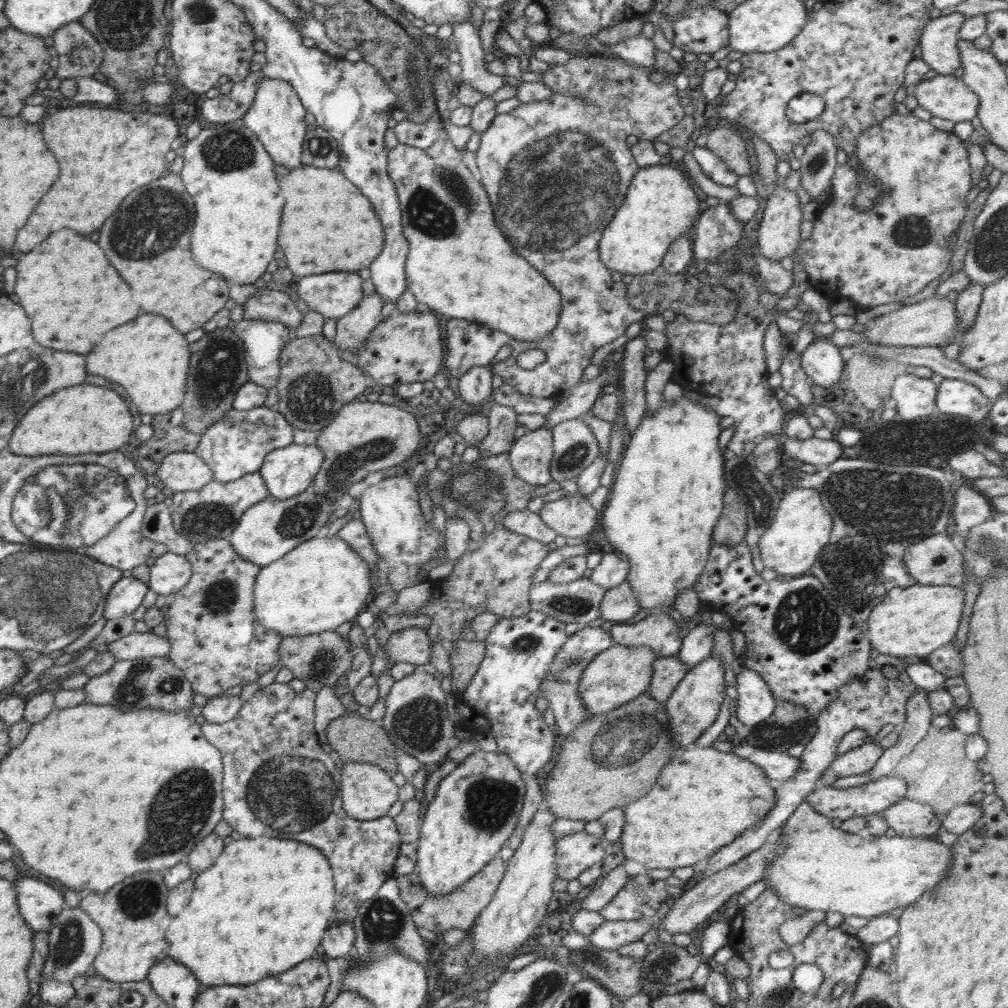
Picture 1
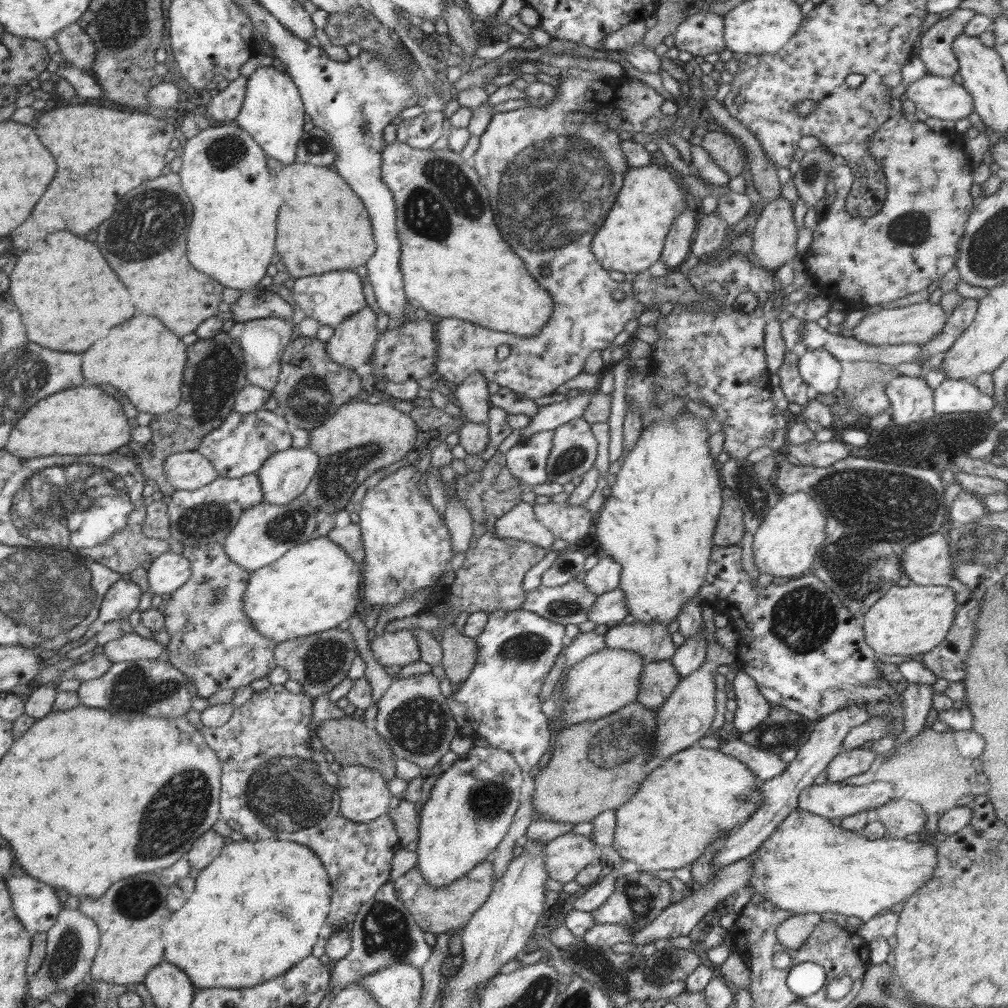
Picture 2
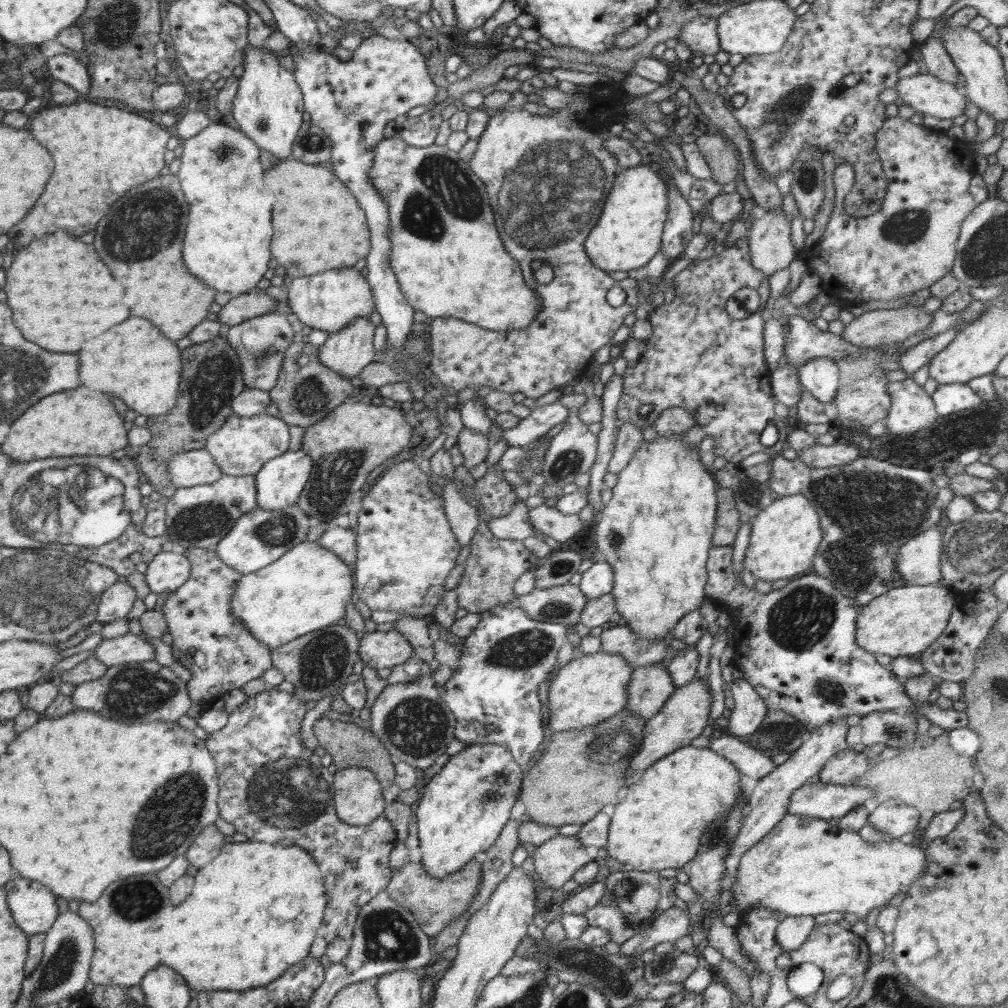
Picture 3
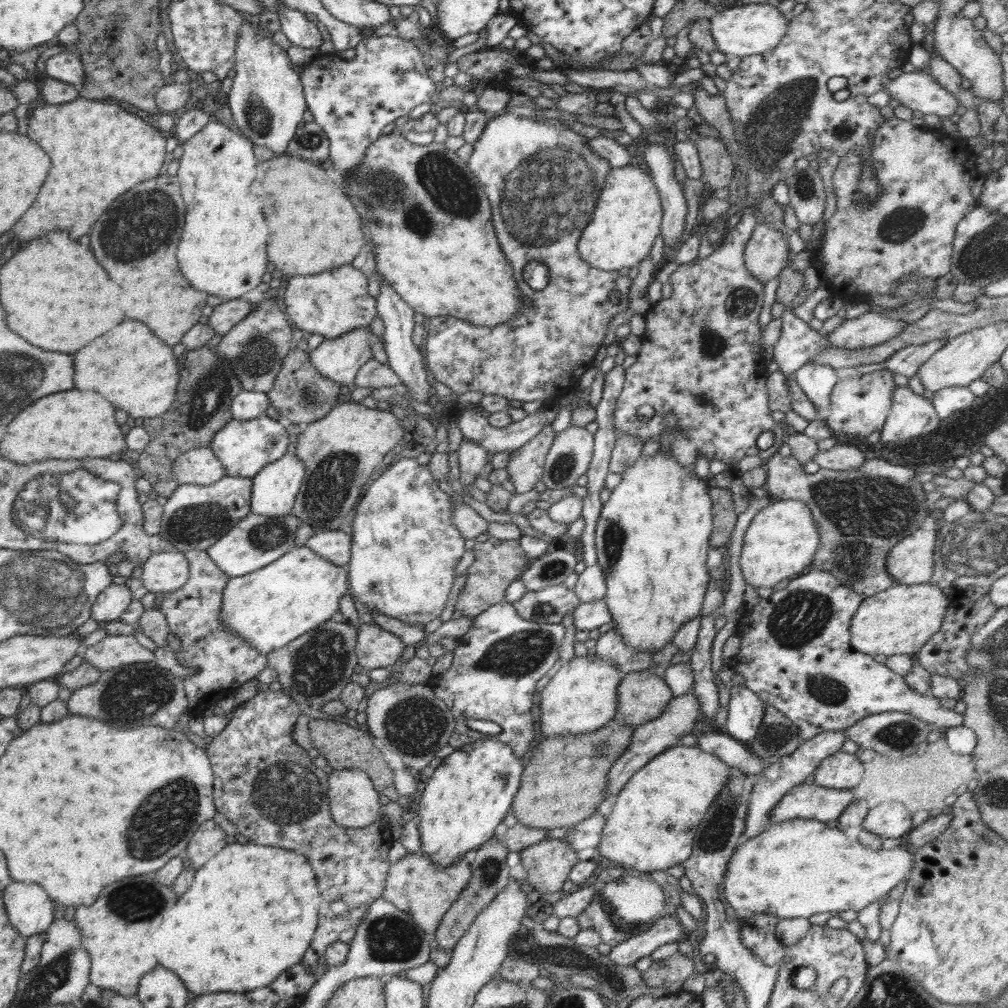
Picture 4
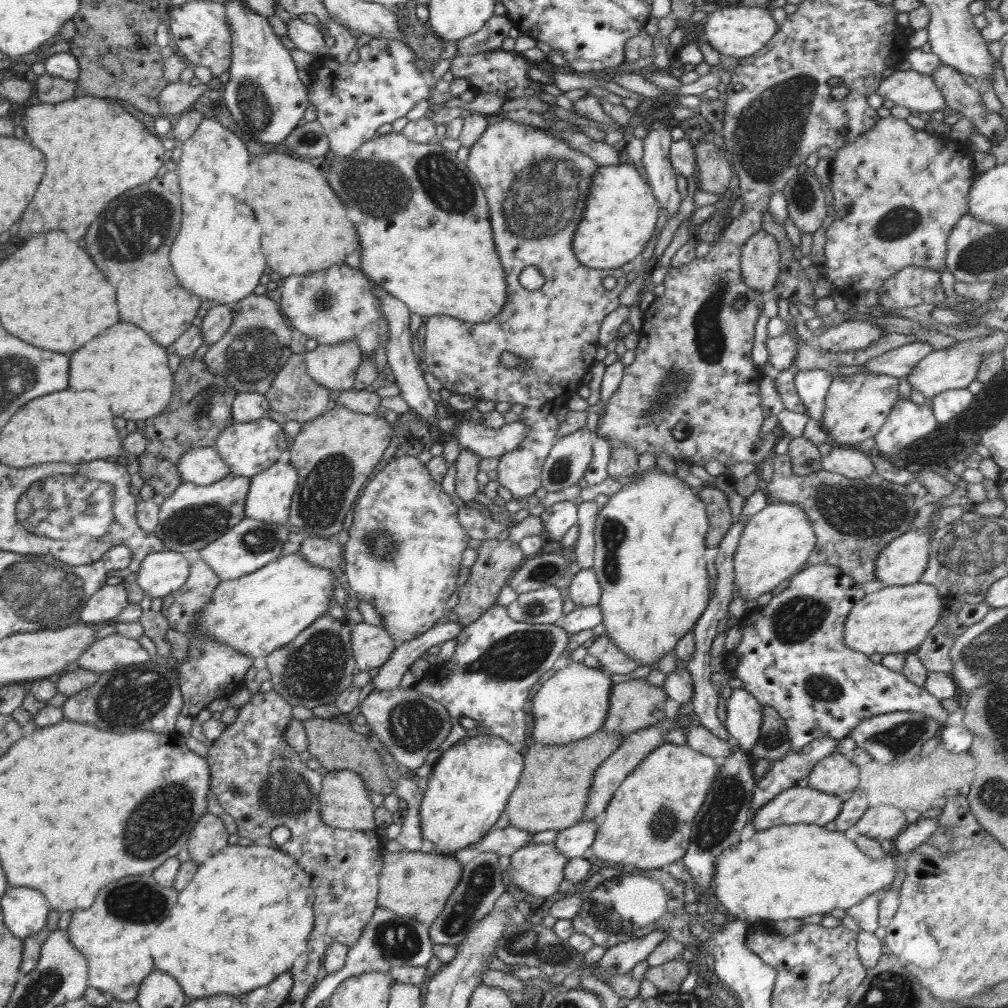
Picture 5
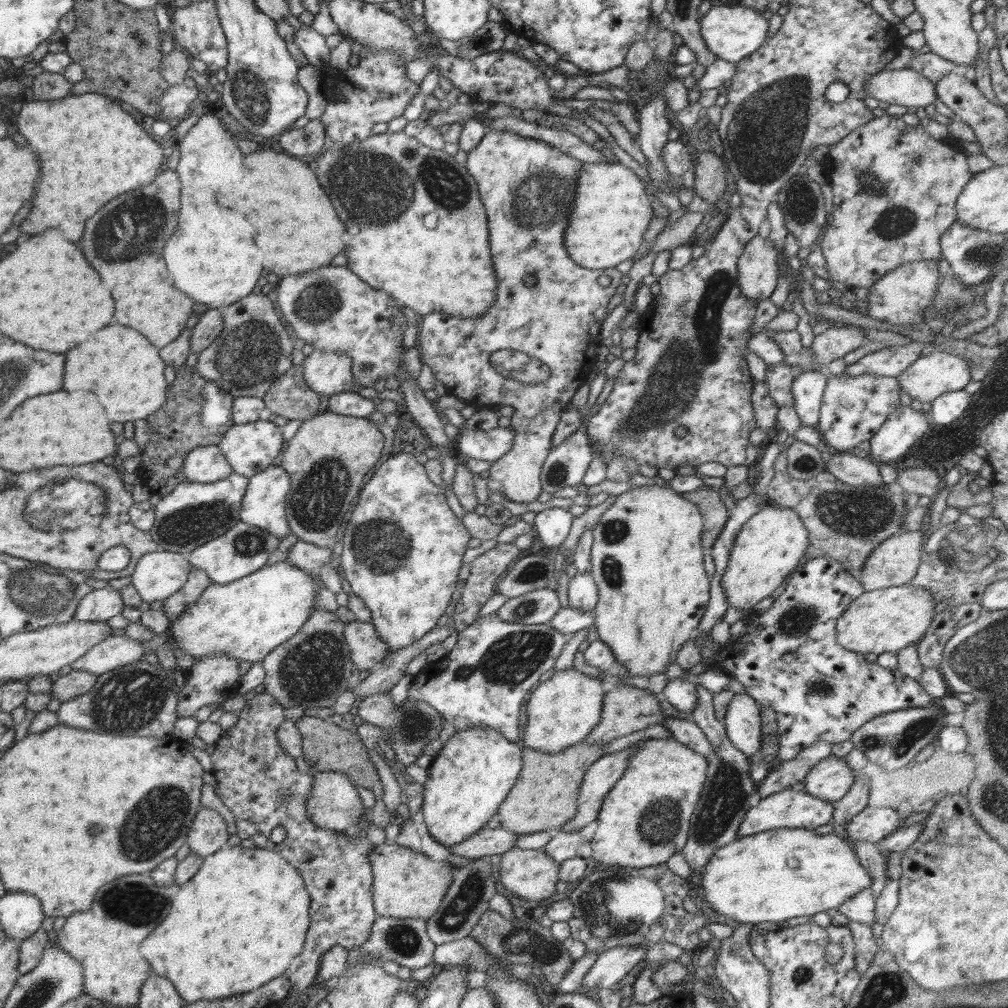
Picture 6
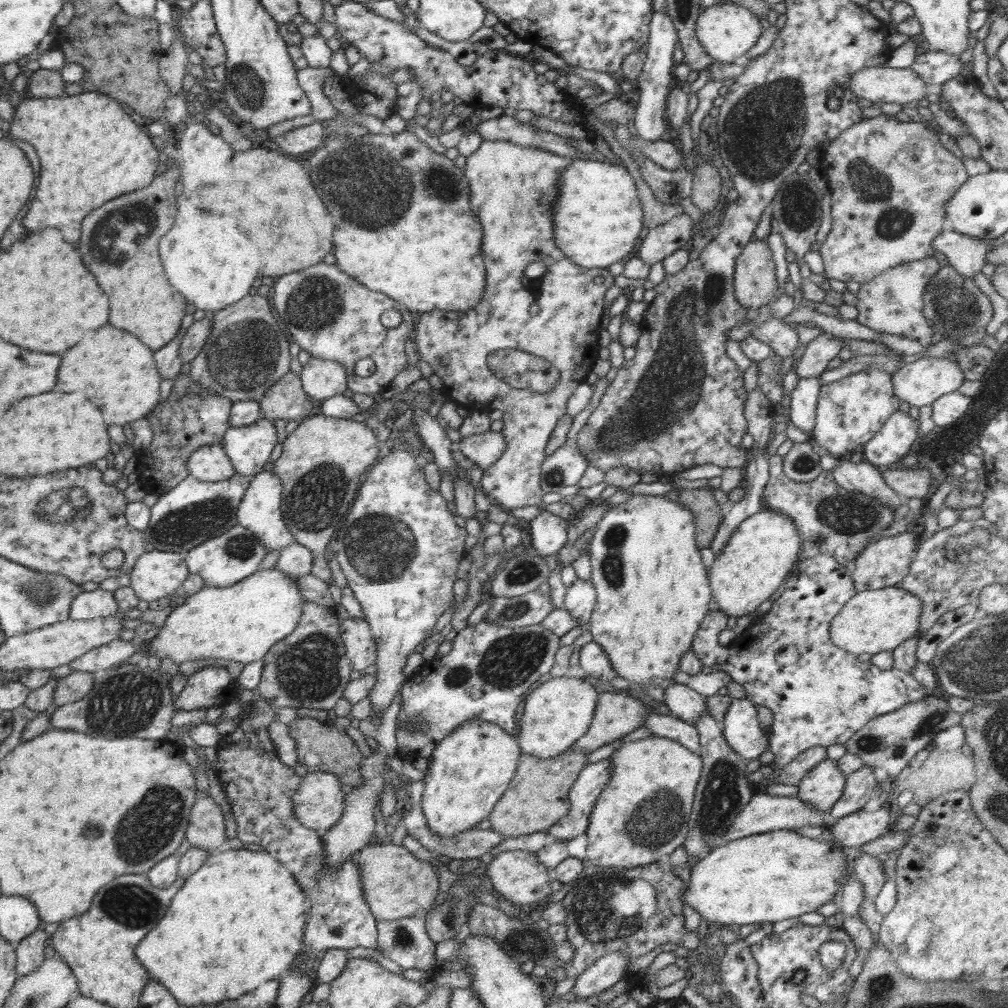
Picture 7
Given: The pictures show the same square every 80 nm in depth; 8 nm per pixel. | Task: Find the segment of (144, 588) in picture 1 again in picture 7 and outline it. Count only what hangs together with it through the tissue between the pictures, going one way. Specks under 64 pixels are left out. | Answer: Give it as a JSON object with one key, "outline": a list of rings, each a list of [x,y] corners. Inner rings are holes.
{"outline":[[[98,587],[92,591],[82,591],[74,597],[69,618],[88,621],[93,618],[111,617],[116,613],[119,613],[119,607],[113,592]]]}

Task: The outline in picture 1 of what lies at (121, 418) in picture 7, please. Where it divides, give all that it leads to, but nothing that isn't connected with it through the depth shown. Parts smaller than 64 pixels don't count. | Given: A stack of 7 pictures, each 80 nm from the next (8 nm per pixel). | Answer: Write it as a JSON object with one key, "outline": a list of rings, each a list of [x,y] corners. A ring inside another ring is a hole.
{"outline":[[[144,314],[124,326],[110,330],[104,340],[84,356],[86,372],[124,386],[126,394],[132,398],[141,414],[154,415],[172,412],[182,404],[190,357],[186,336],[158,314]]]}

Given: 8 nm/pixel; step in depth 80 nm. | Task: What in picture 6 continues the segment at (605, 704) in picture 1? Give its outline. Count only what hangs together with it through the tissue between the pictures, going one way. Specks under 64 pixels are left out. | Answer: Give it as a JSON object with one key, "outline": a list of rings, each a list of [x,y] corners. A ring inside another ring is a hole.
{"outline":[[[578,670],[556,671],[552,678],[540,683],[528,700],[528,714],[526,714],[528,720],[526,720],[527,726],[524,726],[522,743],[527,748],[555,754],[584,741],[602,718],[602,706],[604,706],[607,684],[608,682],[604,678],[589,677]]]}

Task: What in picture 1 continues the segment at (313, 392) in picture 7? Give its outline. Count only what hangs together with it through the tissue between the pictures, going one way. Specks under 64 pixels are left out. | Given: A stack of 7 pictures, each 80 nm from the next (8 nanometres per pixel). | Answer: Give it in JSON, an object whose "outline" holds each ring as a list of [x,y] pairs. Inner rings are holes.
{"outline":[[[377,292],[363,295],[358,306],[337,320],[337,332],[333,344],[340,355],[354,360],[354,354],[357,354],[372,330],[384,319],[383,305],[382,297]]]}

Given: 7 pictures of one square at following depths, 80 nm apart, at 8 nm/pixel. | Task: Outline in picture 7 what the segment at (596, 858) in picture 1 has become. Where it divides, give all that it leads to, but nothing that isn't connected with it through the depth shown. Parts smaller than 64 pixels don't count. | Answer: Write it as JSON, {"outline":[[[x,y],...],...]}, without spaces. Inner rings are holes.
{"outline":[[[506,851],[501,852],[487,864],[485,873],[496,892],[502,894],[504,898],[516,904],[532,904],[538,900],[550,898],[553,892],[550,882],[552,870],[544,866],[534,852],[528,851]]]}

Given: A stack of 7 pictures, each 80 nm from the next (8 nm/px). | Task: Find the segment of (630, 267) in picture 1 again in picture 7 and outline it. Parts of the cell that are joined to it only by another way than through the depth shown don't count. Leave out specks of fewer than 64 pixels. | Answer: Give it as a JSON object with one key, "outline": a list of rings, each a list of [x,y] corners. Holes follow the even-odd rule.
{"outline":[[[576,158],[573,159],[570,166],[567,166],[567,169],[564,169],[561,172],[557,184],[559,184],[557,188],[558,191],[560,191],[560,194],[558,194],[558,200],[556,200],[556,204],[554,204],[554,216],[552,216],[552,219],[554,219],[554,243],[556,243],[558,249],[562,250],[562,253],[564,253],[564,256],[566,256],[568,260],[574,262],[577,266],[582,266],[588,270],[606,270],[612,264],[622,261],[623,258],[626,258],[626,256],[634,250],[640,233],[642,232],[642,229],[645,228],[644,211],[642,211],[642,205],[640,205],[640,196],[638,196],[638,188],[635,180],[622,163],[612,160],[604,162]]]}

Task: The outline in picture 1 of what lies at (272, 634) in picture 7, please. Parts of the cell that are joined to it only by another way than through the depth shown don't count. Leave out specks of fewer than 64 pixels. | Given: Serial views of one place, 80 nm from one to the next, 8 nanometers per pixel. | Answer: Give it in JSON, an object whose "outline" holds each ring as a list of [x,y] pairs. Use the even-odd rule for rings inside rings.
{"outline":[[[337,536],[314,537],[282,558],[261,567],[254,585],[253,611],[264,628],[275,630],[282,638],[334,631],[344,622],[355,621],[356,616],[366,608],[365,600],[373,592],[374,586],[372,567],[347,542]]]}

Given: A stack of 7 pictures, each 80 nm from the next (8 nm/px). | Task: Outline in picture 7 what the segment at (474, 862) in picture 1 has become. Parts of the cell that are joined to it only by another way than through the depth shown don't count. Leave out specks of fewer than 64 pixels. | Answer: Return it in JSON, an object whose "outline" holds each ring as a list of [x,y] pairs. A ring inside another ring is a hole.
{"outline":[[[472,720],[448,734],[432,752],[425,772],[422,811],[432,832],[451,837],[474,829],[488,818],[508,788],[522,750],[516,740],[492,722]]]}

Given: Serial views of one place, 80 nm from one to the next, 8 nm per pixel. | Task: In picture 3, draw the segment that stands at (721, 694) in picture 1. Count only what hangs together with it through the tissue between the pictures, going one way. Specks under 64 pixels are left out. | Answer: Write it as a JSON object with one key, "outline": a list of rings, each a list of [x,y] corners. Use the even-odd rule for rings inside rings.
{"outline":[[[694,678],[688,685],[675,689],[668,701],[658,711],[658,715],[646,722],[646,728],[643,731],[644,740],[642,740],[642,746],[638,748],[640,752],[636,752],[634,758],[630,760],[629,769],[625,776],[633,780],[638,774],[643,774],[649,766],[662,760],[664,756],[668,756],[674,750],[689,746],[693,739],[708,734],[706,726],[709,724],[708,718],[711,713],[712,701],[710,686],[702,679]]]}

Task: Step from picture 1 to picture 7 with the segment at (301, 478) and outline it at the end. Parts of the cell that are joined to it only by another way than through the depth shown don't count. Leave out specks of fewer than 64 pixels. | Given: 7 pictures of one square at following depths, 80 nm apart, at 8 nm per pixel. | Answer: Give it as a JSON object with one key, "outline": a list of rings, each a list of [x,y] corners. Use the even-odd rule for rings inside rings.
{"outline":[[[267,469],[251,479],[237,510],[237,524],[252,532],[269,552],[281,551],[294,542],[287,524],[284,524],[282,491],[280,479]]]}

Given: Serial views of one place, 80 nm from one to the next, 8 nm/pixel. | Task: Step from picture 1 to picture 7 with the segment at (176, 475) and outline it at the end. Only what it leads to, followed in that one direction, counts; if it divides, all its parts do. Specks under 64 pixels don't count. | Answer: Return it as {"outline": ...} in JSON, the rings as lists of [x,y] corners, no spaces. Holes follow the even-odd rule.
{"outline":[[[221,444],[197,448],[190,455],[186,470],[189,476],[202,482],[220,482],[235,474],[232,463]]]}

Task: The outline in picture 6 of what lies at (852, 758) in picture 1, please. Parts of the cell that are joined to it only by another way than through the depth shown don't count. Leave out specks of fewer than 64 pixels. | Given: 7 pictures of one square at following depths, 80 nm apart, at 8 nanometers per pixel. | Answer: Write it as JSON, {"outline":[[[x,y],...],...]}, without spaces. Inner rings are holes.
{"outline":[[[831,755],[815,764],[804,777],[803,791],[826,802],[839,801],[855,781],[855,773],[842,758]]]}

